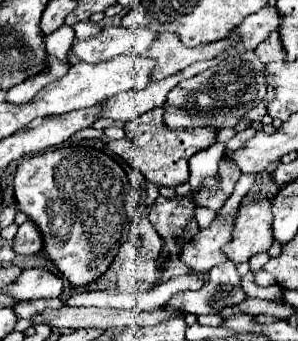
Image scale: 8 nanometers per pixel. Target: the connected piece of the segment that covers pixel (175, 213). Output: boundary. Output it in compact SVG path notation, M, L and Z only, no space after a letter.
M159 197L151 205L149 221L163 239L169 239L183 231L187 221L193 217L193 211L195 211L195 203L191 199Z

